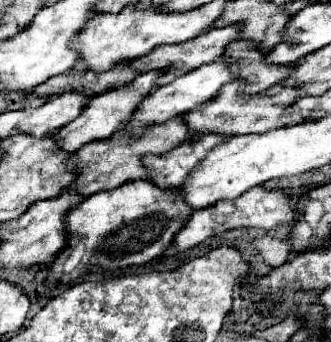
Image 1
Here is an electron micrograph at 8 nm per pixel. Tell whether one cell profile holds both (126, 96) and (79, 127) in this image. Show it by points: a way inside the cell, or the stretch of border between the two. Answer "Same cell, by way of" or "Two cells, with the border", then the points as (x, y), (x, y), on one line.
Same cell, by way of (82, 130)

